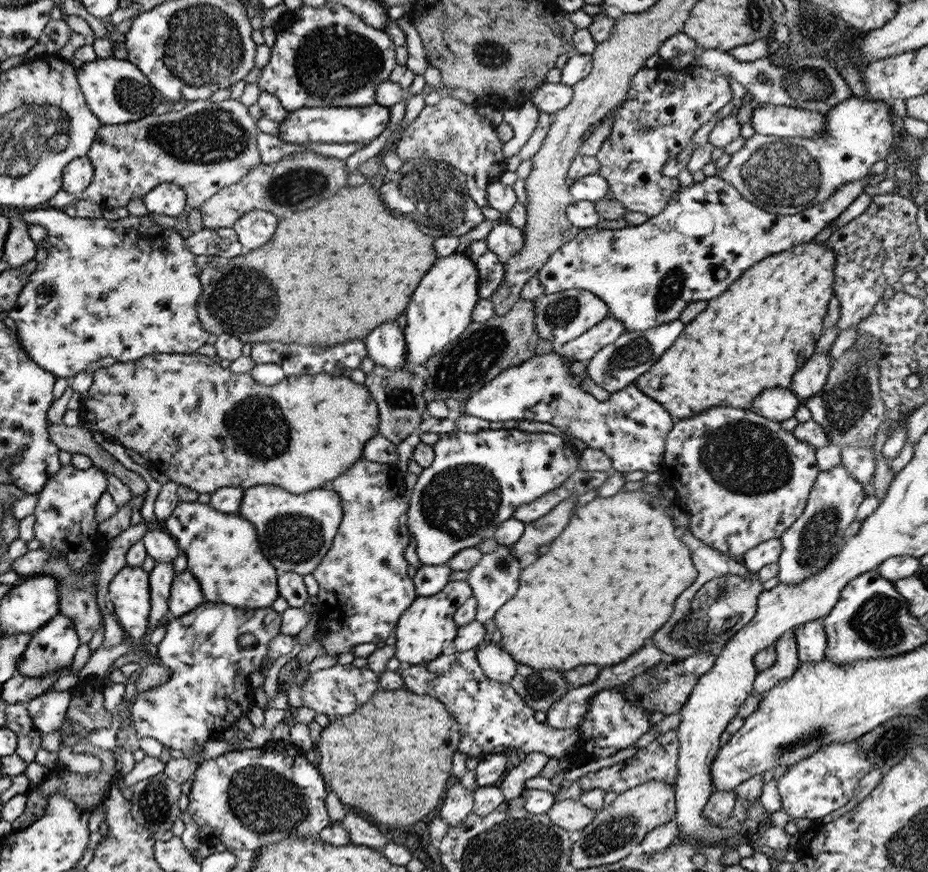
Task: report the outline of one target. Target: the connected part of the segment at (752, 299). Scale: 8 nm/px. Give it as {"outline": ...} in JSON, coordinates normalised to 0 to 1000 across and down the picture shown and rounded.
{"outline":[[[878,275],[811,303],[782,335],[764,344],[759,357],[737,375],[722,399],[683,439],[722,474],[726,486],[773,466],[806,470],[807,463],[823,446],[851,444],[857,427],[877,406],[879,392],[886,385],[892,346],[900,341],[899,305],[899,288],[890,278]]]}

